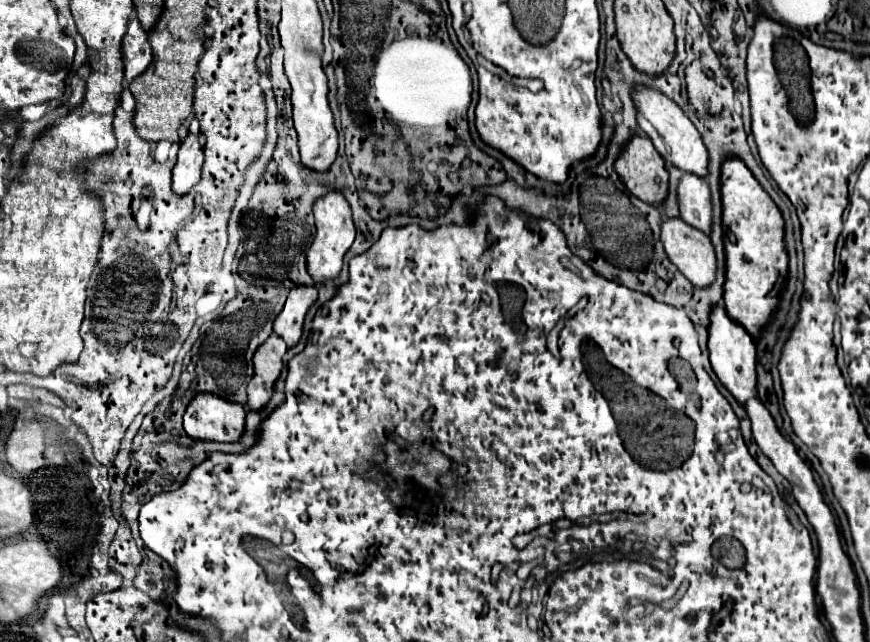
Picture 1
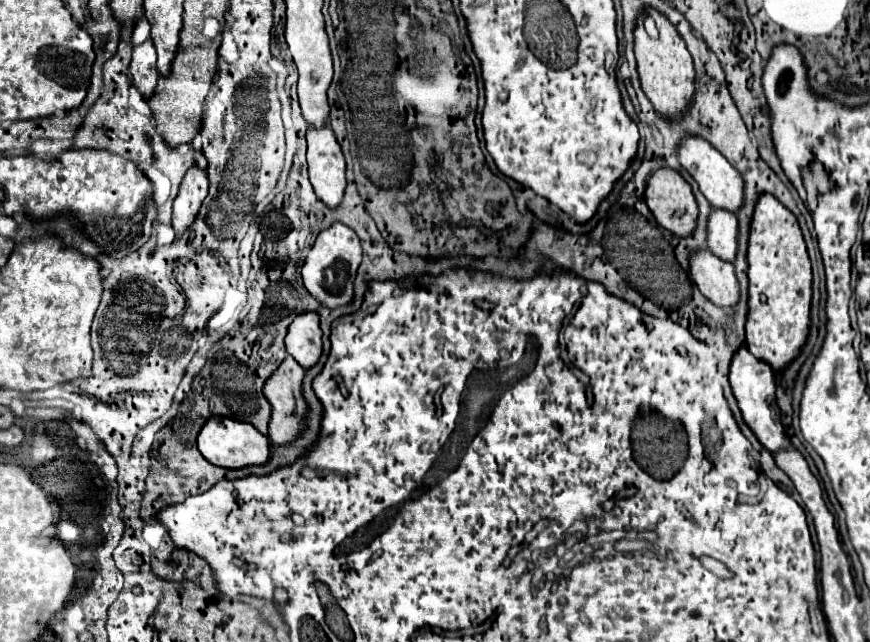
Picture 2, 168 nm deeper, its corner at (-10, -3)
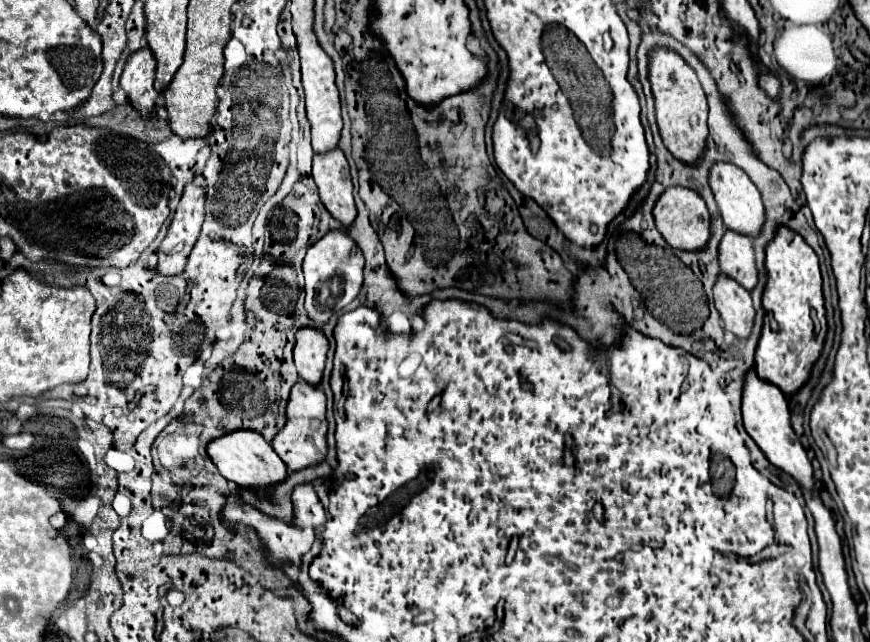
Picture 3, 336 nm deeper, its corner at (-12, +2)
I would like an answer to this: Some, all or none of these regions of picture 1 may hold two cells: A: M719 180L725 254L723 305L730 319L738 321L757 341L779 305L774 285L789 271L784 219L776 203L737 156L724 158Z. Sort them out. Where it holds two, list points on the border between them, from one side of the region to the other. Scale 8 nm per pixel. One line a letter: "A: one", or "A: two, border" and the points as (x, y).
A: one

